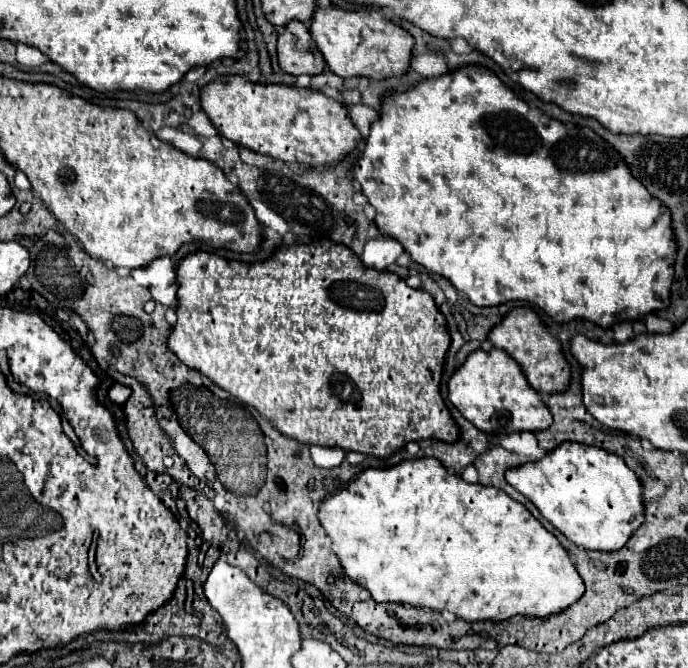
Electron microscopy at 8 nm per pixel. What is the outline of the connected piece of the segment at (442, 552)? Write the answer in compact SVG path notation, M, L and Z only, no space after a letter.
M416 458L416 460L404 460L402 464L392 466L392 468L368 468L368 470L364 470L356 480L352 480L348 484L348 490L330 494L322 502L320 522L322 522L328 538L332 540L334 552L338 554L346 576L350 576L356 584L364 586L376 602L402 602L402 604L414 604L418 608L426 606L430 610L448 610L466 622L478 622L478 620L500 622L500 620L508 620L516 614L542 620L542 618L548 618L552 614L562 612L564 608L568 608L570 604L580 600L580 596L586 590L578 570L574 568L574 564L568 558L568 552L562 548L558 538L552 532L548 532L526 510L526 506L512 500L506 492L482 486L482 484L470 484L470 482L462 480L458 474L450 476L448 470L436 458Z

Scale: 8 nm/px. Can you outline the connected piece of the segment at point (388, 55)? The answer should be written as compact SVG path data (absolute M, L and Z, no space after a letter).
M320 6L312 18L310 32L330 70L342 78L366 76L382 80L390 76L404 76L410 70L414 38L404 28L392 24L380 10L348 12Z

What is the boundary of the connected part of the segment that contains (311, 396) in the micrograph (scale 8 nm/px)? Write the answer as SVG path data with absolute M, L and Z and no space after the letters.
M314 240L308 244L292 244L282 246L270 260L256 262L256 264L242 264L222 260L208 252L196 252L182 260L178 266L178 298L180 306L176 308L178 322L170 332L168 346L170 350L190 368L208 376L214 384L222 390L230 392L238 400L254 406L262 416L266 416L282 434L302 442L302 444L316 444L316 446L330 446L342 448L346 452L362 452L368 456L386 458L392 456L396 450L404 448L412 440L426 440L436 438L442 442L456 442L460 438L460 428L450 416L442 396L440 396L440 382L444 370L444 356L450 348L450 334L446 326L446 318L438 310L434 298L426 290L410 288L400 276L392 272L378 272L362 264L362 260L344 244L334 244L330 240Z

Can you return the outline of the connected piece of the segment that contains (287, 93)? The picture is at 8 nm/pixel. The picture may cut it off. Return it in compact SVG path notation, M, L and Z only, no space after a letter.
M222 76L202 90L202 110L224 138L282 162L334 166L362 140L346 106L310 88L252 84L244 76Z

